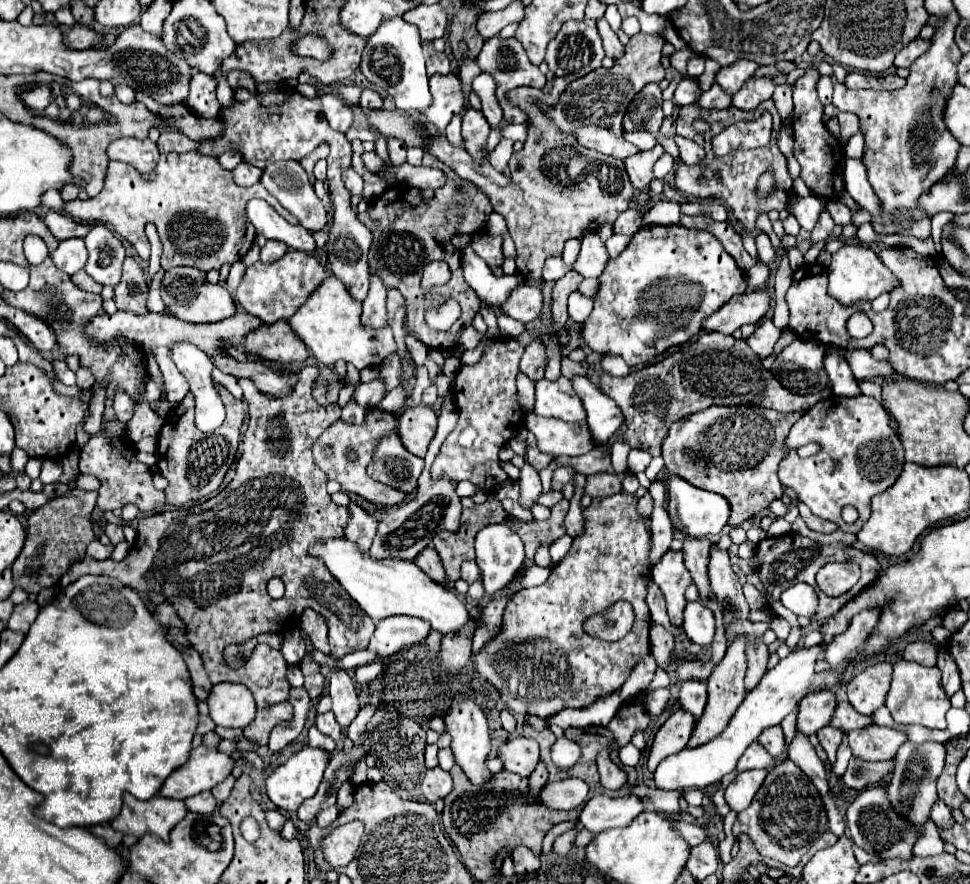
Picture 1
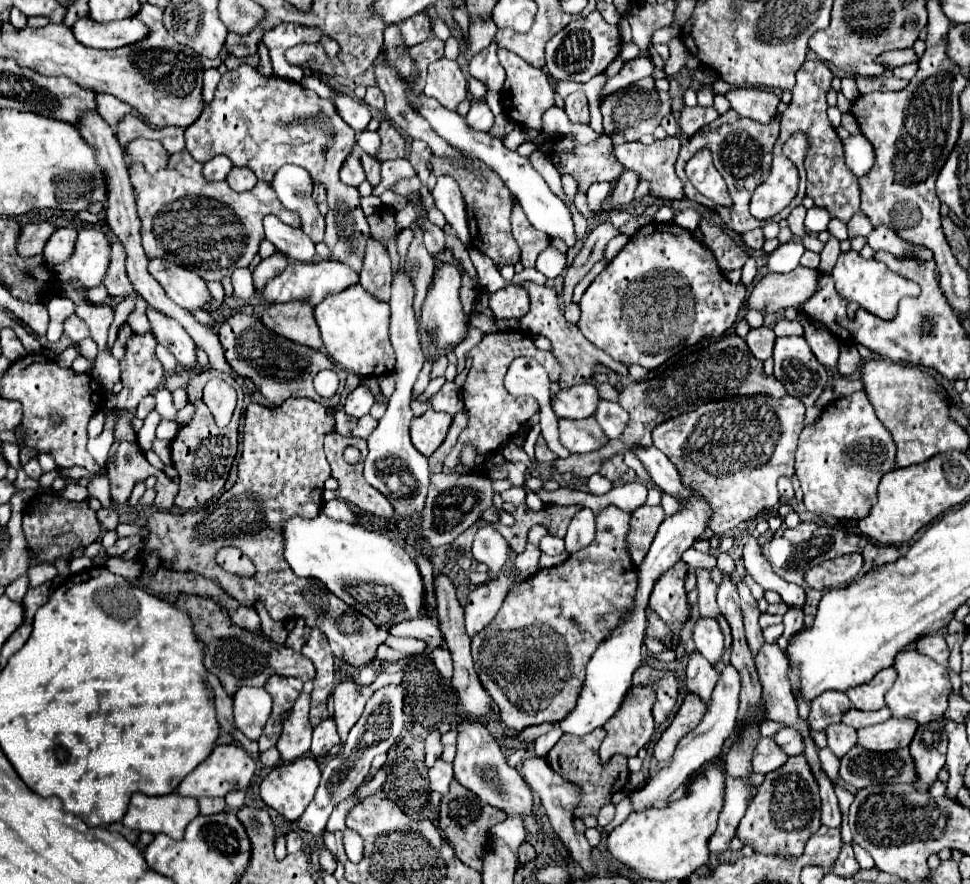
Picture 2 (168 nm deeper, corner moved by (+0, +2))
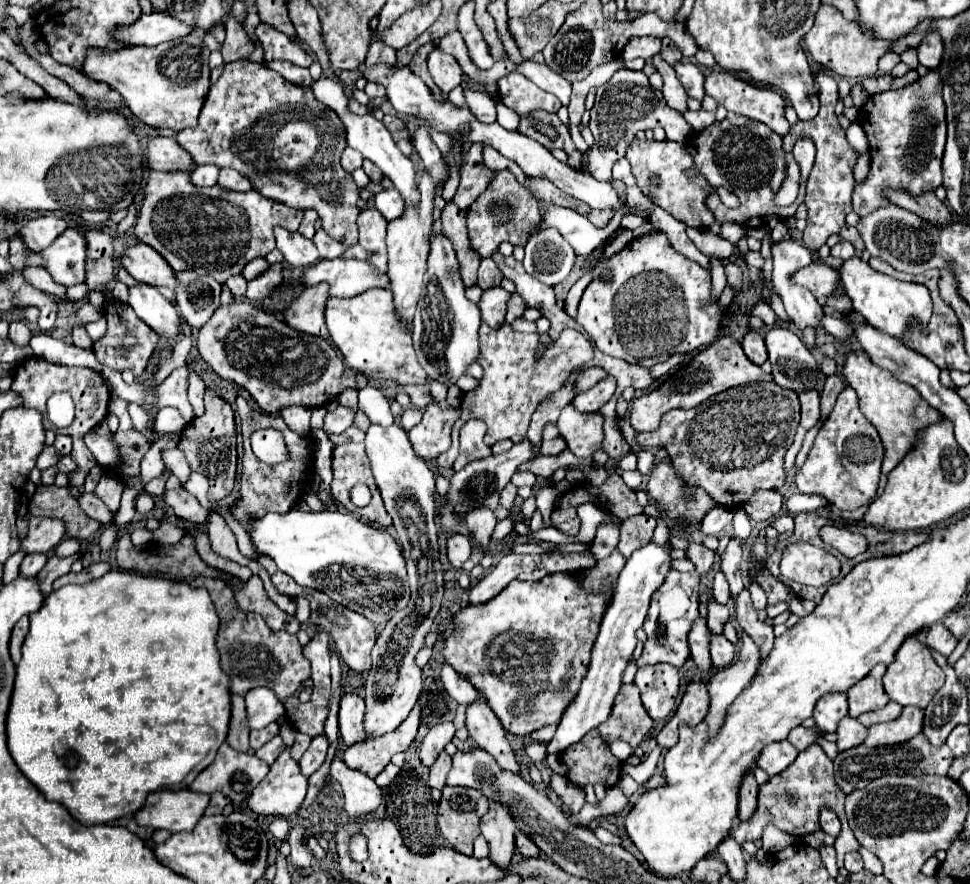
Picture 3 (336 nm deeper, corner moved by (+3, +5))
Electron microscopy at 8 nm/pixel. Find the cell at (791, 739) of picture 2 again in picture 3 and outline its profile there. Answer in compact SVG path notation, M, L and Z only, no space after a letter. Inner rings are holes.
M799 725L799 727L791 729L787 741L789 741L791 745L795 745L799 751L803 751L803 749L807 749L807 747L815 741L815 729L805 729L805 727Z

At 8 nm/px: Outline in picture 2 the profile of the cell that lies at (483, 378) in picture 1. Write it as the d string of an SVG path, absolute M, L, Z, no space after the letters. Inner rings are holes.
M494 332L494 334L486 334L484 340L476 348L472 348L468 352L468 358L472 360L472 364L470 364L470 370L468 370L466 384L462 388L464 408L466 408L466 414L468 414L468 426L460 432L456 446L446 456L444 466L448 470L454 470L454 466L458 464L460 450L462 450L462 446L466 442L474 444L478 448L478 452L482 452L482 454L498 450L500 444L510 440L522 428L522 424L526 424L540 410L540 406L538 406L538 402L534 398L530 398L530 396L510 396L510 392L506 392L506 388L504 388L506 370L508 370L510 362L514 358L518 358L518 356L540 356L540 362L546 368L550 380L552 382L560 380L562 366L558 364L554 354L538 350L534 346L534 342L524 332Z

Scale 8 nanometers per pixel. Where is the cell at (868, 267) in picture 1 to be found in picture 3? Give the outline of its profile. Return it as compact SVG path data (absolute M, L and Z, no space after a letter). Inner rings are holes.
M857 255L843 261L843 265L839 269L839 279L845 287L847 297L853 301L853 309L859 311L873 327L877 327L879 331L883 331L891 337L901 337L905 333L907 321L911 317L917 317L921 323L927 323L931 317L933 305L931 305L931 297L929 297L929 291L925 285L903 283L899 279L877 273L875 269L871 269L871 265L867 261L863 261Z

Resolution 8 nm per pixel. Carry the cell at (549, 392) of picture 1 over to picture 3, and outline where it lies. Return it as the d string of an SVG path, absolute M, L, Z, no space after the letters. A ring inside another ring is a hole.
M605 377L603 381L599 381L595 387L591 387L589 391L583 391L579 395L575 395L573 399L573 407L577 411L583 411L583 413L593 413L593 411L599 411L615 393L615 387L617 387L617 381L615 377Z

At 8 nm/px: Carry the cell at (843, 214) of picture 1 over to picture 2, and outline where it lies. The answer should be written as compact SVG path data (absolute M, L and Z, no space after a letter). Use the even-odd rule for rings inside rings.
M830 220L830 224L828 224L828 232L838 240L838 242L842 242L842 240L848 240L848 230L846 230L846 224L842 224L840 220Z

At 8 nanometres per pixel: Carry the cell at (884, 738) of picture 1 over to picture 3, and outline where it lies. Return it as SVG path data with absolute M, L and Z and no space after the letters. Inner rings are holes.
M903 707L903 713L895 721L871 725L865 745L879 747L879 745L903 743L919 735L921 727L923 727L923 711L919 707Z

